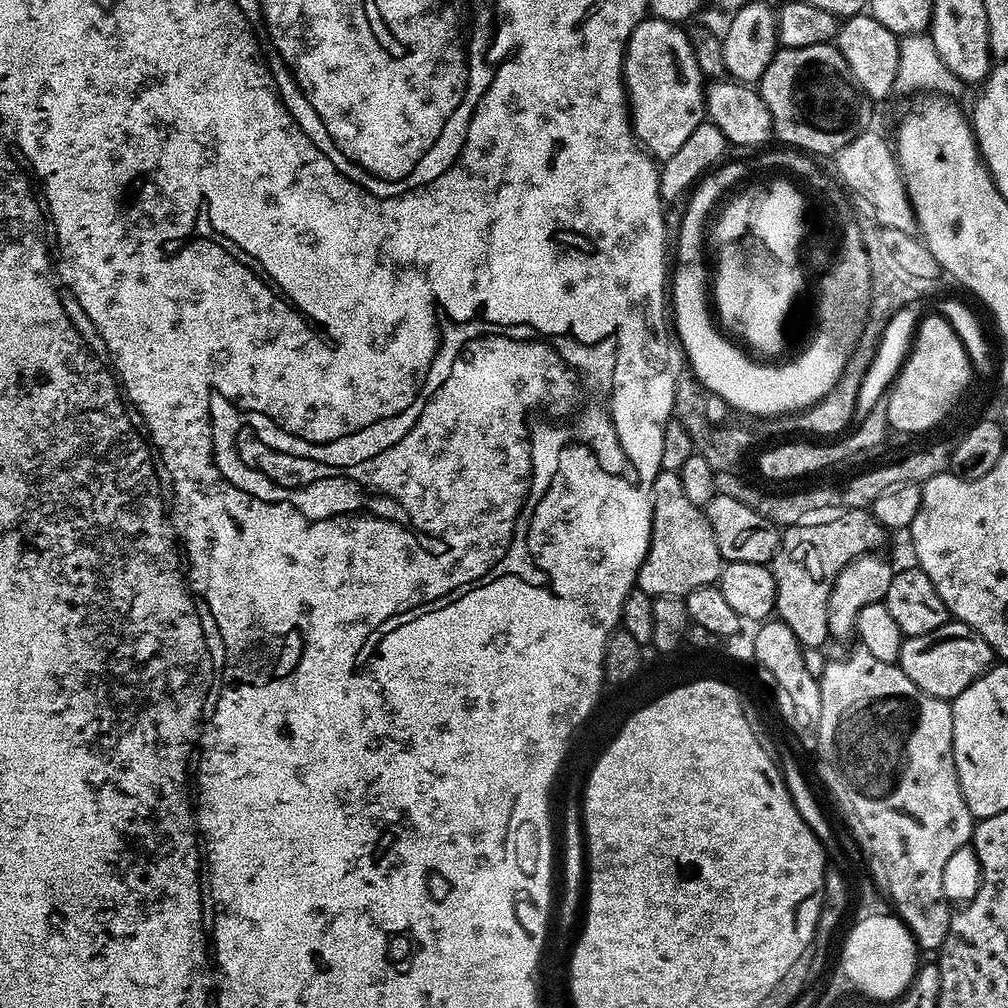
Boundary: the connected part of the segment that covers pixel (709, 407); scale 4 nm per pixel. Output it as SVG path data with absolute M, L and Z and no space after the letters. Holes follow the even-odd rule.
M873 255L870 260L872 274L872 301L868 304L868 317L860 336L852 345L852 353L844 364L838 382L817 404L803 409L795 414L781 414L775 418L754 416L750 412L741 412L733 404L728 404L714 390L710 390L695 375L684 374L676 382L674 418L686 426L686 434L690 434L695 455L706 458L716 472L726 472L737 467L736 463L751 450L755 444L763 445L767 436L776 436L779 432L796 432L801 428L804 432L816 438L836 438L845 431L844 427L851 425L855 418L855 408L858 406L859 391L862 388L866 372L879 350L880 340L883 338L887 324L896 311L908 305L915 305L921 299L921 292L908 283L905 276L888 268L882 257ZM828 436L828 437L820 437Z

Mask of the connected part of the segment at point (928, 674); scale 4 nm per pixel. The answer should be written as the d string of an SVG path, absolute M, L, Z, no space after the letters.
M949 622L930 630L930 634L909 636L900 651L899 666L926 694L936 696L939 700L951 702L966 686L970 686L979 676L987 672L994 664L991 646L968 624Z

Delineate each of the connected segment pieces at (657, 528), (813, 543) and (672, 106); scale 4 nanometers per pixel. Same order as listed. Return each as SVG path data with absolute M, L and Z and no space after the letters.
M661 472L654 478L652 487L652 533L650 546L646 550L646 558L636 575L636 587L651 596L682 596L698 590L698 586L716 584L720 578L722 557L718 550L718 542L714 538L714 530L710 530L710 522L706 518L701 505L690 502L686 498L686 490L682 490L682 478L679 472Z
M853 508L841 511L833 520L824 520L821 524L801 522L783 529L780 545L770 561L770 567L776 583L775 615L790 630L794 630L794 638L805 648L824 648L829 643L828 634L828 599L830 590L838 578L838 574L854 558L866 556L880 550L884 544L886 529L877 522L868 508Z
M645 18L638 22L638 26L634 26L628 44L624 47L624 91L637 139L651 153L661 152L663 157L675 154L686 142L686 138L690 138L690 133L705 123L706 77L700 72L698 58L694 58L688 33L679 23Z

